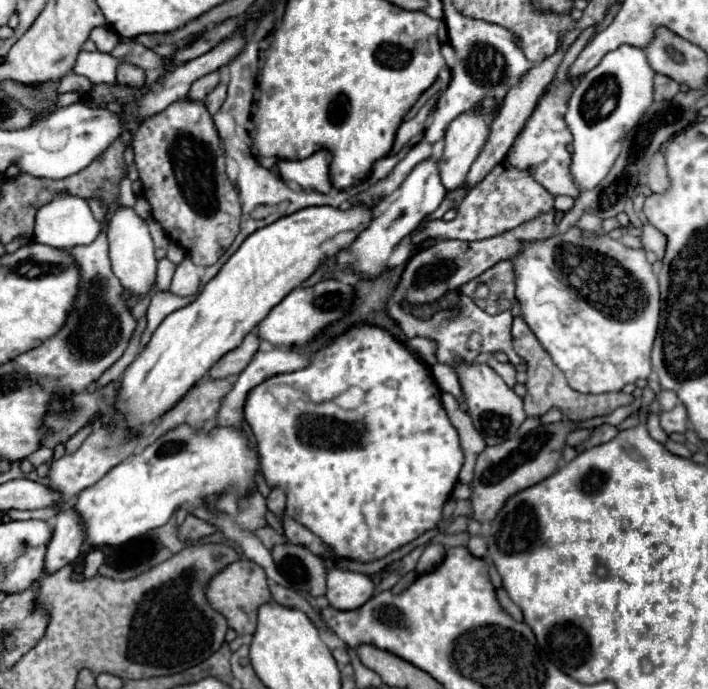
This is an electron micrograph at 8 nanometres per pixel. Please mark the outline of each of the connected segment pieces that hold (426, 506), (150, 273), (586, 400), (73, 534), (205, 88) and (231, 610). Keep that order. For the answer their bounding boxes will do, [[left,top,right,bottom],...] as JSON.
[[244,325,464,561],[108,207,156,299],[512,317,634,419],[44,508,86,573],[188,71,220,101],[206,559,270,635]]

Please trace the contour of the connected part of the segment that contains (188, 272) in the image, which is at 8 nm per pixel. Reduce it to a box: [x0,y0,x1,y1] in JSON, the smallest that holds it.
[170,257,200,297]

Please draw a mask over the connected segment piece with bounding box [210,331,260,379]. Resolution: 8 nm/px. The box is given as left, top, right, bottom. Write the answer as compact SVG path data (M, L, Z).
M256 331L248 333L242 341L240 347L236 347L234 351L226 353L212 369L210 369L210 377L228 377L228 375L238 375L240 371L244 371L244 367L250 363L250 359L254 357L254 353L260 347L260 337Z

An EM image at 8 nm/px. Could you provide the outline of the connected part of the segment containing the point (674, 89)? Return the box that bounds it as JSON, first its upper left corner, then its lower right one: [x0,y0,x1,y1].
[654,75,680,101]

